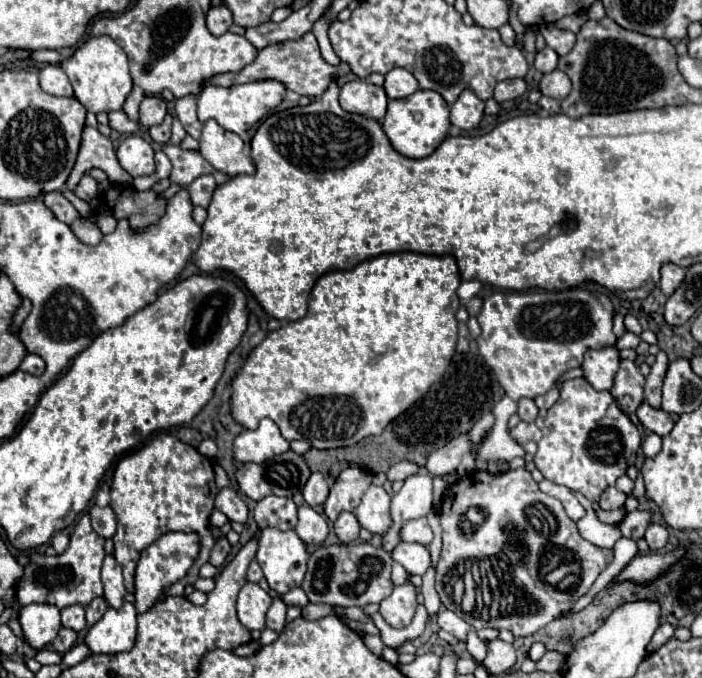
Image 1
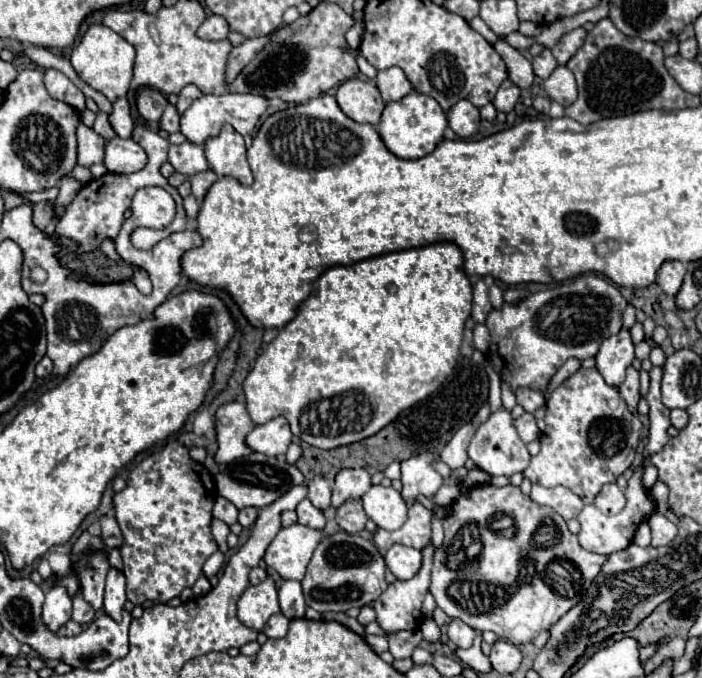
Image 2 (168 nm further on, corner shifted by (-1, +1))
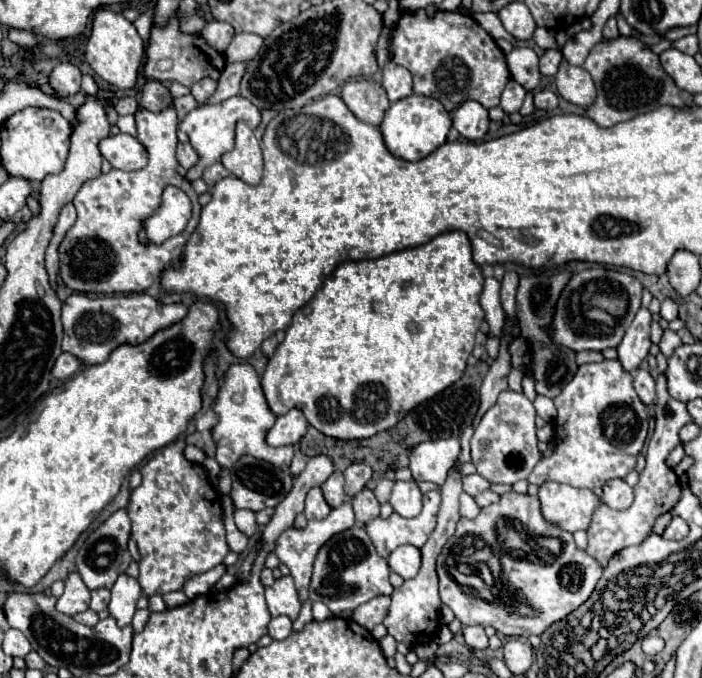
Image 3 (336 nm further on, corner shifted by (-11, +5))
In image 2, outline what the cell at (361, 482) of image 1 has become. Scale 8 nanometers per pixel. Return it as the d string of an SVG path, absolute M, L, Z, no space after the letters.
M347 468L341 470L335 478L333 490L333 506L339 508L349 498L361 498L371 486L371 476L363 468Z

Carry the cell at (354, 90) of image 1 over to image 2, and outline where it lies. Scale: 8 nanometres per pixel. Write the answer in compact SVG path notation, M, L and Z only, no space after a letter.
M351 78L345 80L337 88L337 104L339 108L355 122L365 122L365 124L379 124L381 112L385 108L385 102L379 96L379 90L375 82L369 80L359 80Z

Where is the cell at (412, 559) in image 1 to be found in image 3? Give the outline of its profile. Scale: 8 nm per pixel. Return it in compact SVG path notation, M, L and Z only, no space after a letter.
M407 544L407 546L399 546L391 552L391 556L387 558L389 568L393 572L397 572L401 578L413 578L419 572L421 566L421 550Z

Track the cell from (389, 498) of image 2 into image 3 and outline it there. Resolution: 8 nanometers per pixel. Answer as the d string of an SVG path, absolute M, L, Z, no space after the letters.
M413 480L395 482L389 504L403 518L415 518L421 510L421 492Z

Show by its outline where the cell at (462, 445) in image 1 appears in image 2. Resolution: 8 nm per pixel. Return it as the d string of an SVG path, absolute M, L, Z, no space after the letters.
M485 402L485 406L481 406L481 410L477 410L477 414L473 416L473 420L465 426L461 426L461 430L457 430L457 434L447 442L447 446L441 452L441 460L451 466L451 468L461 468L467 462L467 446L475 434L475 430L479 428L479 424L483 424L489 418L489 402Z

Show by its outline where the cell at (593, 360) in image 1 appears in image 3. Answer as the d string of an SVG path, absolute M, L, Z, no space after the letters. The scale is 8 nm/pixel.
M641 308L627 328L621 344L617 346L617 360L621 362L625 372L633 372L639 368L639 364L649 354L649 328L651 328L651 312L647 308Z

